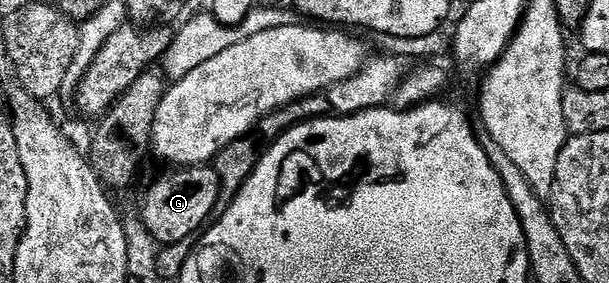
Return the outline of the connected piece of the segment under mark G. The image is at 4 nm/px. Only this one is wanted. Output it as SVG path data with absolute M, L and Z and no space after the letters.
M180 165L169 170L148 188L147 195L141 201L143 220L149 232L164 247L198 235L216 213L215 205L221 202L222 192L222 180L214 165Z

